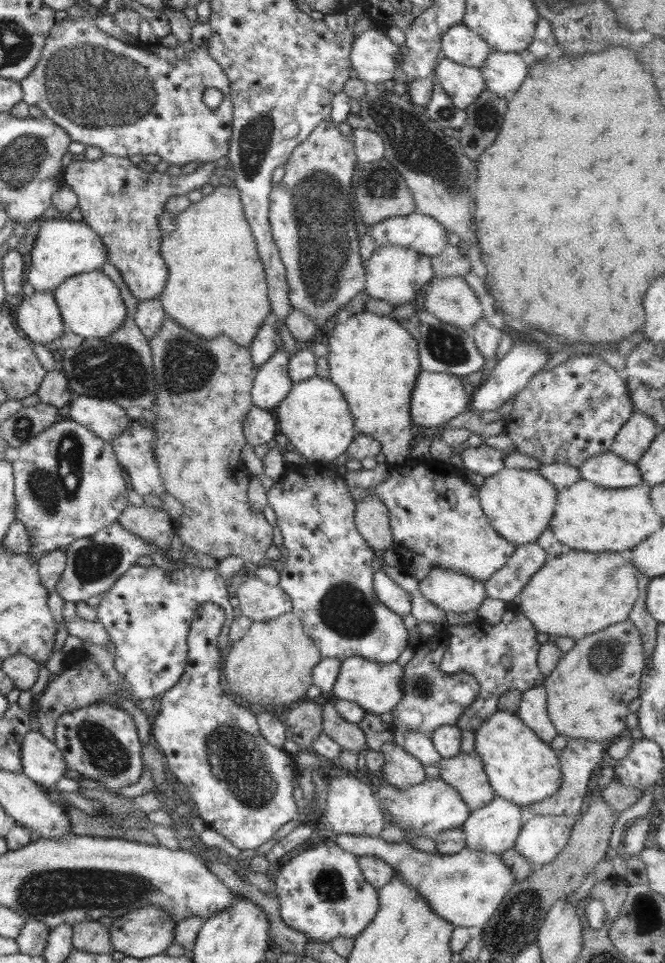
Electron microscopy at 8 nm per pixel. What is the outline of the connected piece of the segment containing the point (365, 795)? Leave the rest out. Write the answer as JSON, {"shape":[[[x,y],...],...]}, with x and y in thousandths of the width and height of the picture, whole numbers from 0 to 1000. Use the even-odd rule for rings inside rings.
{"shape":[[[519,802],[505,807],[489,809],[486,856],[496,860],[499,866],[532,866],[546,869],[570,869],[577,860],[576,837],[556,814]]]}

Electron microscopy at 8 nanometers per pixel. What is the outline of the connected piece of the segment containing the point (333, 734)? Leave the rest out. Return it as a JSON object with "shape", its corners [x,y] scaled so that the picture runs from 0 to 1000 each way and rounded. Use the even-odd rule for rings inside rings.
{"shape":[[[489,730],[483,734],[484,756],[490,764],[508,772],[514,778],[529,779],[538,783],[541,779],[553,779],[550,763],[537,752],[517,748],[496,730]]]}

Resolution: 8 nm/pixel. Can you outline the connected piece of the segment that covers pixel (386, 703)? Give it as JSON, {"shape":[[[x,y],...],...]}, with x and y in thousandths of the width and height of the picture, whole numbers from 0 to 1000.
{"shape":[[[526,682],[513,685],[511,696],[501,712],[502,723],[508,726],[528,727],[552,740],[583,746],[588,737],[608,723],[603,715],[606,692],[597,686],[556,686],[544,682]]]}

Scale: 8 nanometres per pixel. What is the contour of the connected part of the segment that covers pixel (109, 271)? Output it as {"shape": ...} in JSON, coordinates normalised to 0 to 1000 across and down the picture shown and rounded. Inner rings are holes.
{"shape":[[[156,273],[152,281],[164,287],[180,300],[183,312],[188,314],[191,329],[183,339],[171,343],[159,351],[126,351],[122,358],[99,361],[93,372],[95,387],[105,396],[104,404],[132,412],[158,413],[174,417],[186,425],[208,422],[214,426],[230,425],[236,414],[236,401],[230,374],[227,373],[227,359],[212,343],[205,339],[202,325],[209,313],[195,303],[186,293],[180,281],[165,273]]]}

